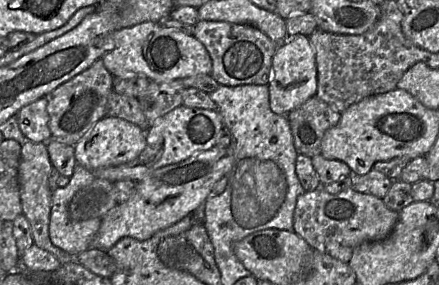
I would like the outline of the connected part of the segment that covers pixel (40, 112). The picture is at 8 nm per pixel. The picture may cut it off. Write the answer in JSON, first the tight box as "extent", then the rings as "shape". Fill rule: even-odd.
{"extent":[16,96,52,144],"shape":[[[46,96],[41,97],[22,107],[16,114],[18,126],[28,141],[46,144],[52,138],[47,103]]]}

